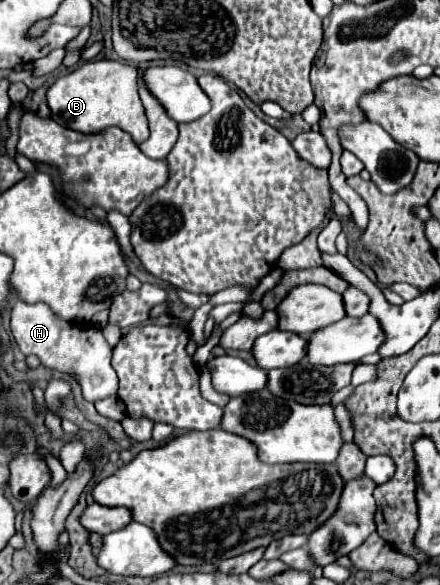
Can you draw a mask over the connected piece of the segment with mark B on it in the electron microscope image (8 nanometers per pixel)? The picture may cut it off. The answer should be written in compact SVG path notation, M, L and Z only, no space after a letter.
M98 60L80 66L78 70L58 78L46 92L52 120L64 128L72 128L82 134L94 134L110 126L118 126L128 132L136 144L144 142L148 132L148 120L142 112L138 96L138 70L132 64L116 60Z

